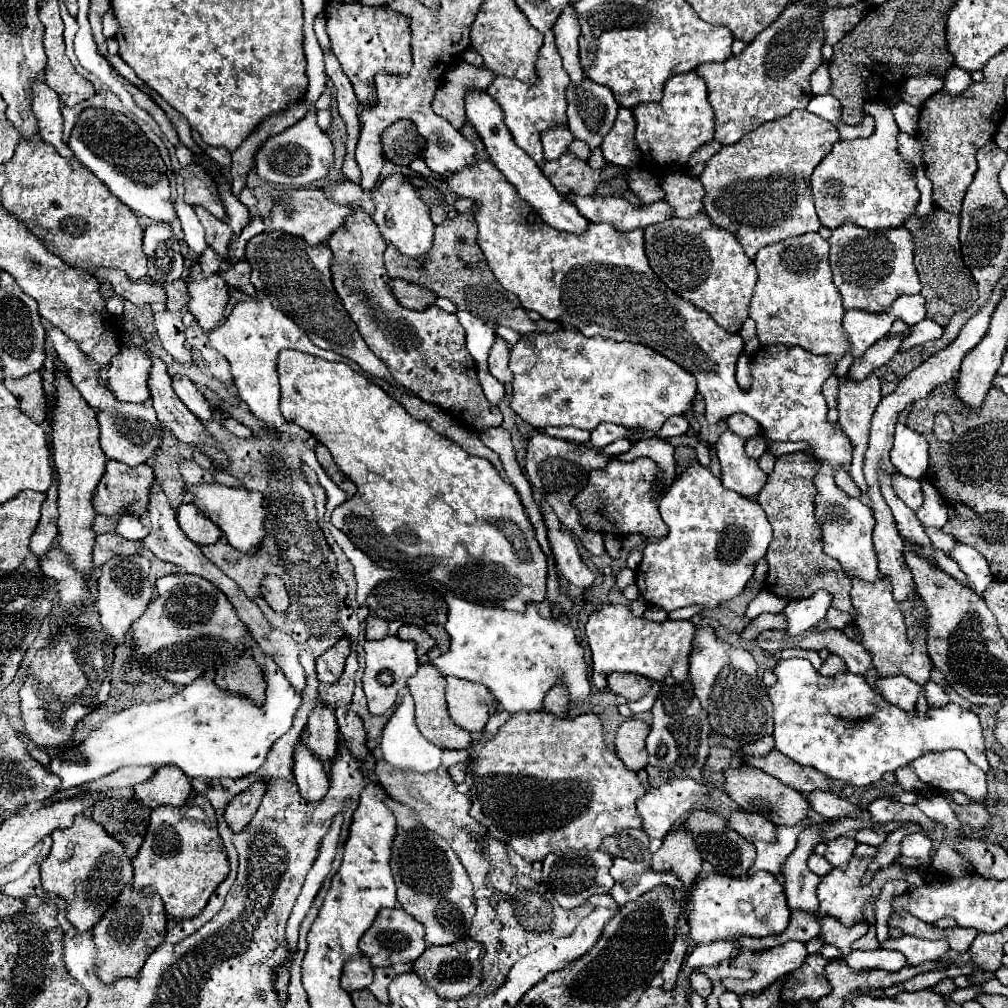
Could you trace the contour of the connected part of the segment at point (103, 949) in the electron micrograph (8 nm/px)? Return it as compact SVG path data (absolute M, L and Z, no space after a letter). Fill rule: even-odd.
M131 884L117 896L117 902L105 912L105 918L93 928L95 944L99 948L95 970L103 982L115 982L123 976L137 976L149 954L165 940L167 914L157 894L137 894Z

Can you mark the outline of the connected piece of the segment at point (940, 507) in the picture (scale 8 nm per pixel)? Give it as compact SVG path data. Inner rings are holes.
M921 482L923 490L923 504L921 510L917 510L917 518L921 520L923 526L935 526L941 528L947 522L947 506L941 494L929 486L929 482Z

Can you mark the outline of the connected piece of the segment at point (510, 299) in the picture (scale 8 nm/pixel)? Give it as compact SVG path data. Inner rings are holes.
M477 206L471 210L457 214L453 220L445 220L439 226L435 226L435 238L433 246L427 254L421 258L405 258L395 246L385 248L385 268L389 278L401 278L407 282L417 282L419 286L425 286L433 290L437 296L449 298L459 310L467 310L473 316L485 320L487 324L503 324L507 328L513 328L519 334L533 334L533 332L547 332L553 334L559 330L557 322L539 320L533 322L525 308L521 306L519 298L511 292L507 292L493 276L489 264L485 262L485 256L481 254L481 248L477 246L477 222L473 218L477 214Z

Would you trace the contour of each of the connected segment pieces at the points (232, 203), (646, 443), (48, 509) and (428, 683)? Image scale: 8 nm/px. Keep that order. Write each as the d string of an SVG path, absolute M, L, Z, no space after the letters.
M223 184L223 190L221 190L221 198L223 198L223 204L227 208L227 224L231 226L233 234L239 236L243 232L245 226L249 226L251 222L251 214L249 214L249 208L245 204L241 204L237 200L237 196L231 194L231 186L229 184Z
M647 438L647 440L639 440L631 446L629 452L615 456L621 462L631 462L637 458L651 458L655 464L659 464L661 468L661 476L659 480L663 480L665 486L669 486L677 474L677 466L673 460L673 446L667 444L665 440L655 440L655 438Z
M53 468L53 484L47 490L47 498L41 504L41 520L31 536L31 552L37 558L47 554L47 548L57 538L57 470Z
M429 662L421 664L417 674L413 678L409 678L407 682L409 692L415 700L415 714L417 714L417 722L419 722L419 730L421 734L433 742L439 748L447 748L447 750L467 750L473 742L471 732L461 730L455 722L451 722L449 718L449 710L445 706L445 676Z

